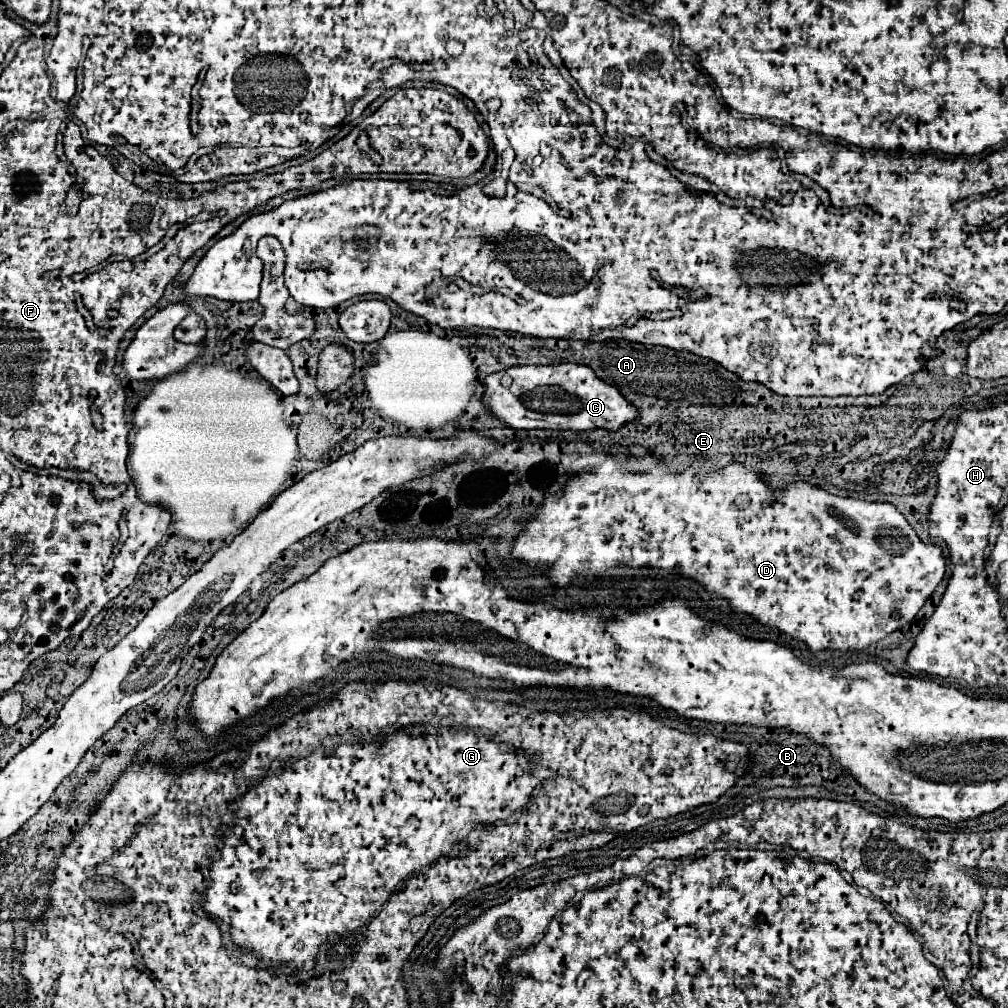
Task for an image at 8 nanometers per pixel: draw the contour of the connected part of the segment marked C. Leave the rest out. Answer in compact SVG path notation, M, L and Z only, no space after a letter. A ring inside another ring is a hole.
M549 364L549 366L515 366L505 372L487 376L483 406L493 416L517 430L621 430L639 418L639 410L611 384L605 384L585 364Z

